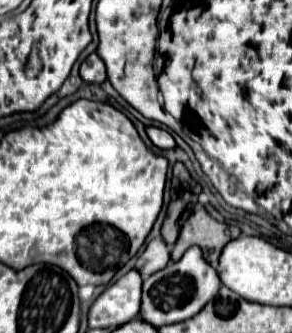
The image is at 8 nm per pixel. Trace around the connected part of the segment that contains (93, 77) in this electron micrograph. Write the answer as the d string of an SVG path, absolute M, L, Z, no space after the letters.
M92 53L80 67L80 77L86 83L104 83L106 79L106 67L100 61L100 57L96 53Z

